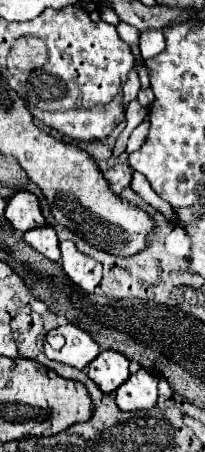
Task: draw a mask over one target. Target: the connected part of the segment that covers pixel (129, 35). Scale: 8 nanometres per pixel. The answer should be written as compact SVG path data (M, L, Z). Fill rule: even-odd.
M120 21L120 23L116 25L116 31L118 31L120 39L122 39L122 41L126 41L128 45L138 45L138 35L136 35L136 29L132 29L128 23Z

